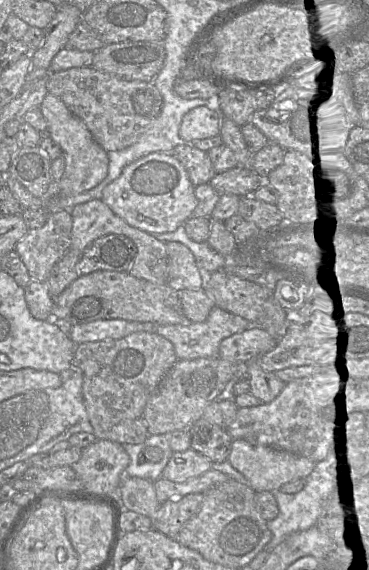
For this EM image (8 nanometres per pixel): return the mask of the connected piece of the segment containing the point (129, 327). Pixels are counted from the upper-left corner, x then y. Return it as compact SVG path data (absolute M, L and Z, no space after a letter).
M122 319L97 320L67 327L69 337L75 344L105 339L120 339L134 332L156 332L160 324Z

